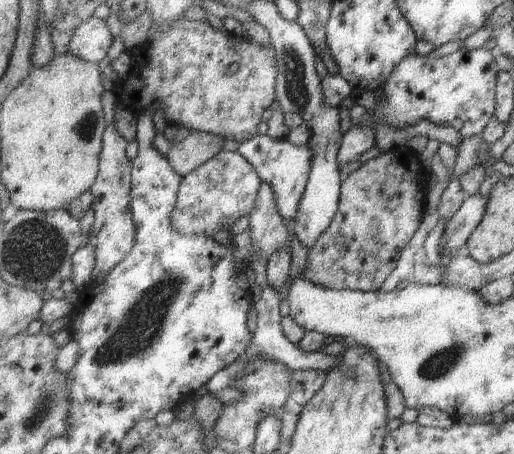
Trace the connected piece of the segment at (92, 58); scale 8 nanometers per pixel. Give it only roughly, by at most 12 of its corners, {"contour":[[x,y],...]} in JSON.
{"contour":[[93,16],[77,28],[69,48],[101,62],[115,40],[107,22]]}

